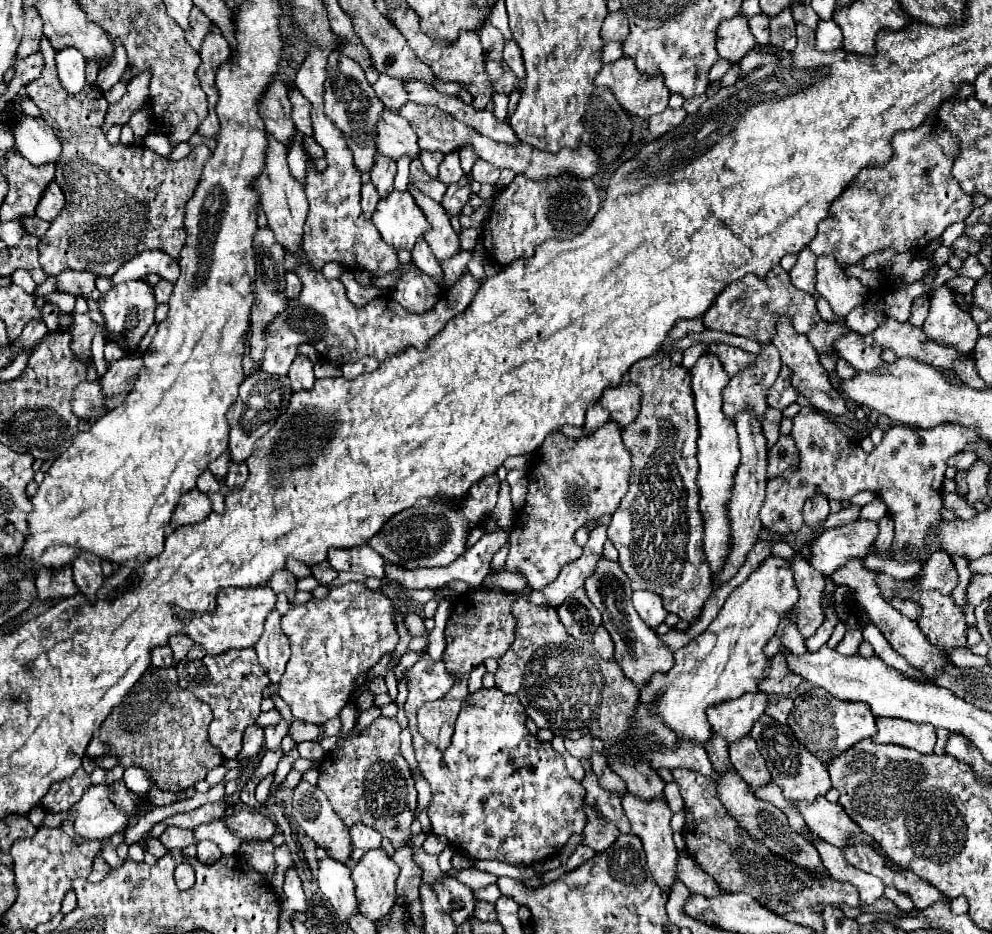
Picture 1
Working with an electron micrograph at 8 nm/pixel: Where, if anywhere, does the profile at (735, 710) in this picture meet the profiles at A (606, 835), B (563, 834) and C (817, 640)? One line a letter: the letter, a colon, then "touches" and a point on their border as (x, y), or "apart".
A: apart
B: apart
C: apart

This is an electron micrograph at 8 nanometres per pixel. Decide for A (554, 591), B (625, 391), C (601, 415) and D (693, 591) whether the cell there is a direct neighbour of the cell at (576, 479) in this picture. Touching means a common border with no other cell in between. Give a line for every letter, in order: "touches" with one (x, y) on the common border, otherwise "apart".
A: touches (562, 568)
B: touches (616, 422)
C: touches (598, 428)
D: touches (630, 469)

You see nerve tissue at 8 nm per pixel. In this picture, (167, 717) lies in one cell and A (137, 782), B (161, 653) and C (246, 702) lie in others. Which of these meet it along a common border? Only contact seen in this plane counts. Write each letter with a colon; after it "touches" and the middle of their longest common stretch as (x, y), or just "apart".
A: touches (140, 767)
B: touches (162, 667)
C: touches (205, 704)

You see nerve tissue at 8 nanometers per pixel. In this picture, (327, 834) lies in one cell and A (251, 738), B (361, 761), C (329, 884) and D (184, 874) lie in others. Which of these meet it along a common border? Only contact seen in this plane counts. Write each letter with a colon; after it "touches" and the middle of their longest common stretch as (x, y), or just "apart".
A: apart
B: touches (332, 806)
C: touches (338, 860)
D: apart

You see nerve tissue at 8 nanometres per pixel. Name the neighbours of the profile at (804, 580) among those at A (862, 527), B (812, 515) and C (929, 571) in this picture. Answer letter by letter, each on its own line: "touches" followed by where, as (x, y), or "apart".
A: touches (815, 569)
B: apart
C: apart

